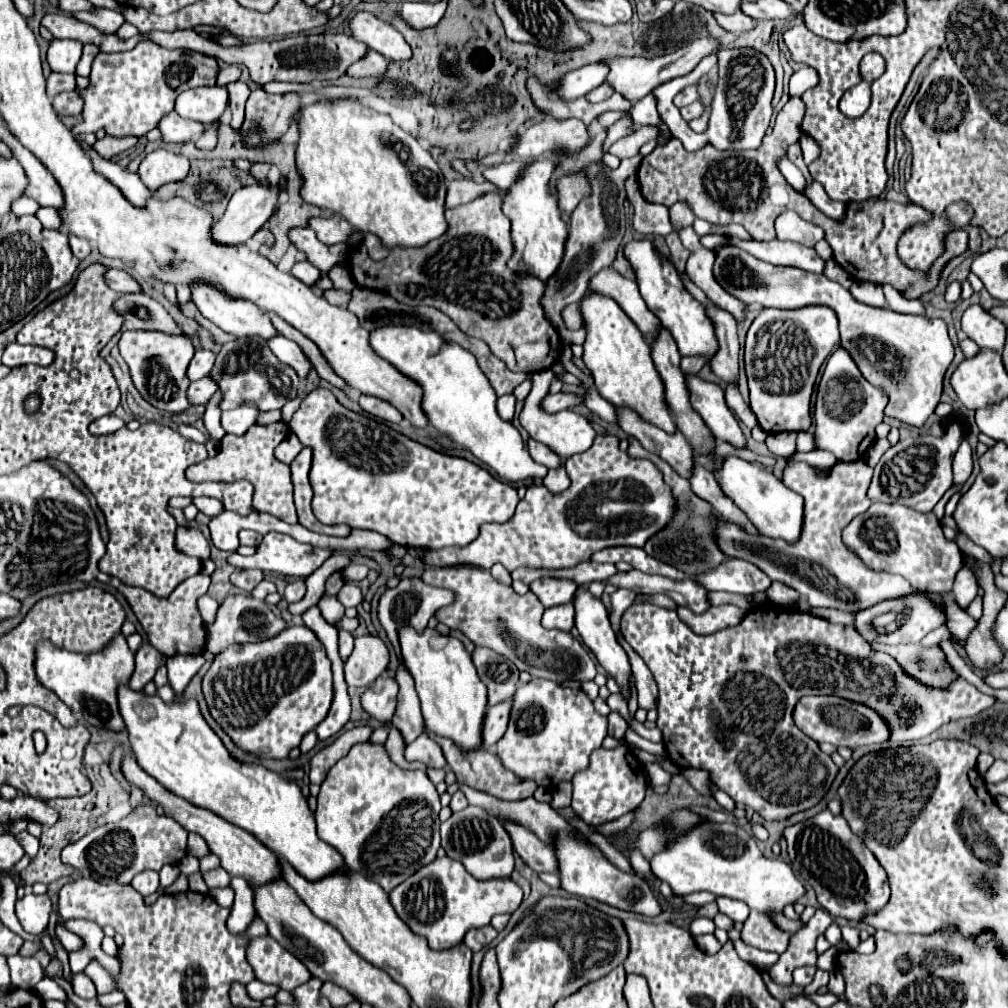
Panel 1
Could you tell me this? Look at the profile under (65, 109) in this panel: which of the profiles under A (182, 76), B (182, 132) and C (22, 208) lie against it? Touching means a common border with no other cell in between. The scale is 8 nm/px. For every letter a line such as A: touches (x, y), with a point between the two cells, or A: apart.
A: touches (82, 100)
B: apart
C: apart

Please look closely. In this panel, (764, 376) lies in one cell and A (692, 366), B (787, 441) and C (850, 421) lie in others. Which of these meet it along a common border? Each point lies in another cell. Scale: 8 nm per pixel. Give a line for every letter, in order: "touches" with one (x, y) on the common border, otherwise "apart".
A: apart
B: touches (783, 432)
C: touches (831, 352)

